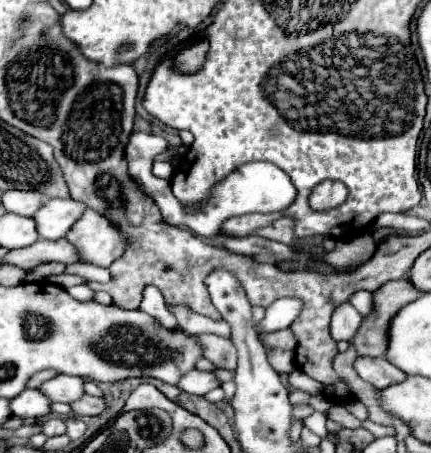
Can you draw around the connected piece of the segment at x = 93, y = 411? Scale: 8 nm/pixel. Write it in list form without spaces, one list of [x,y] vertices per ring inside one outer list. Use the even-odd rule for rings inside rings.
[[[84,396],[82,400],[72,404],[72,410],[76,416],[98,416],[106,408],[104,398],[94,398],[94,396]]]

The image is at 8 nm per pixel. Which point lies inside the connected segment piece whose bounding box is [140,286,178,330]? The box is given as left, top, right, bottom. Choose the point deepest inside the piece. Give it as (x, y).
(153, 302)

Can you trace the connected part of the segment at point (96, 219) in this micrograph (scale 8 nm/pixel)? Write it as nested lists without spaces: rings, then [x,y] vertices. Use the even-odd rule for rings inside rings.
[[[86,208],[84,216],[72,226],[66,236],[80,252],[80,256],[96,266],[110,266],[122,250],[126,250],[126,236],[106,216]]]

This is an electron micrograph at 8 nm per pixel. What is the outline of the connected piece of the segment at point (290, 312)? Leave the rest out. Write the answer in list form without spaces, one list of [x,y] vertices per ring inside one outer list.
[[[280,298],[272,306],[266,308],[266,318],[258,324],[258,330],[262,334],[276,332],[282,328],[288,328],[302,312],[302,300],[298,298]]]

